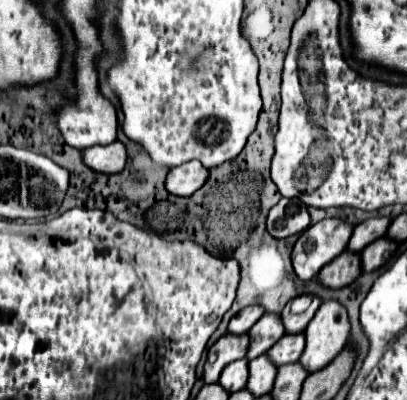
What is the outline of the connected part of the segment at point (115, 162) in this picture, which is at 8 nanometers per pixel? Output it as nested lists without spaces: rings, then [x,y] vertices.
[[[118,140],[108,144],[108,146],[86,148],[86,150],[82,150],[82,156],[84,156],[86,166],[90,166],[92,170],[102,172],[102,174],[122,172],[126,166],[126,160],[128,160],[126,146]]]

